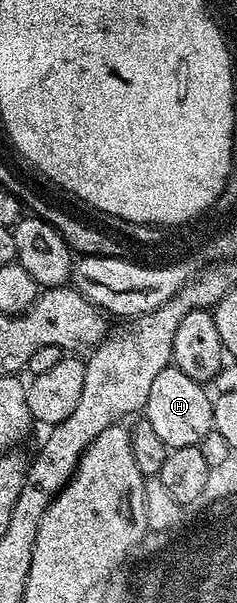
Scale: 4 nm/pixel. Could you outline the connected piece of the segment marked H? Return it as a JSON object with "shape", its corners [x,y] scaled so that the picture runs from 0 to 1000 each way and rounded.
{"shape":[[[726,604],[700,607],[646,630],[599,685],[620,687],[612,700],[662,716],[696,740],[743,746],[840,738],[899,710],[895,665],[895,655],[861,635],[781,624],[781,617],[764,617]]]}

